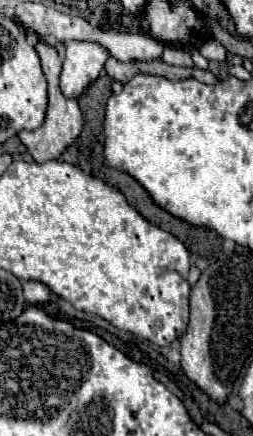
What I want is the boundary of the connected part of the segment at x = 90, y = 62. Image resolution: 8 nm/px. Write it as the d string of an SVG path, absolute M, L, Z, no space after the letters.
M69 42L61 72L61 90L67 98L77 98L91 82L99 78L109 50L97 42Z

